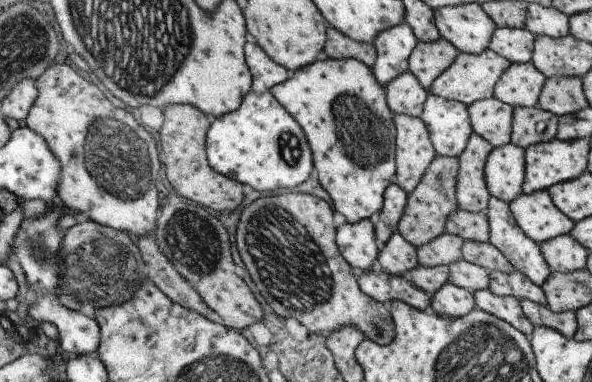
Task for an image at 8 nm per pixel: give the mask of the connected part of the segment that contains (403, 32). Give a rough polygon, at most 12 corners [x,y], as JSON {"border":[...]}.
{"border":[[405,21],[373,41],[371,67],[385,86],[409,69],[418,43]]}

